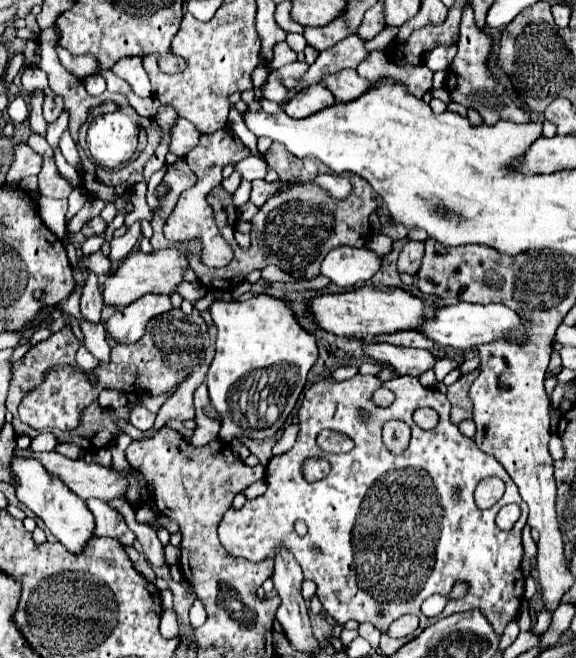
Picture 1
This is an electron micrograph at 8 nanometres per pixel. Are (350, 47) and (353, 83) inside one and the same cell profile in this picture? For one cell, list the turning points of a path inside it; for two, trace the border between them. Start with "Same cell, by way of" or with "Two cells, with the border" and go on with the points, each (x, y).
Two cells, with the border (322, 83), (323, 78), (326, 78), (328, 75), (331, 74), (336, 74), (336, 71), (341, 71), (347, 68), (356, 69)

